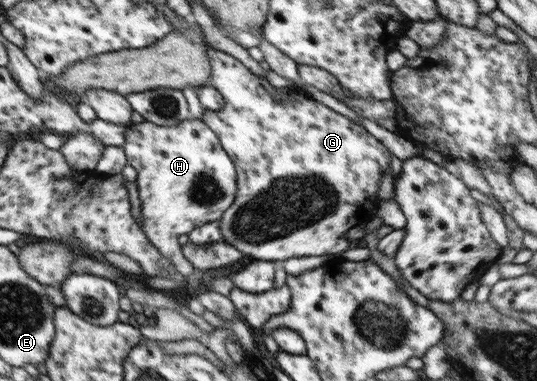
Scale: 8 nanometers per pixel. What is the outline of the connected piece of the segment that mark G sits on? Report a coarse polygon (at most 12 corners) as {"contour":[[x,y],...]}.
{"contour":[[209,45],[233,161],[223,241],[341,254],[393,154]]}

